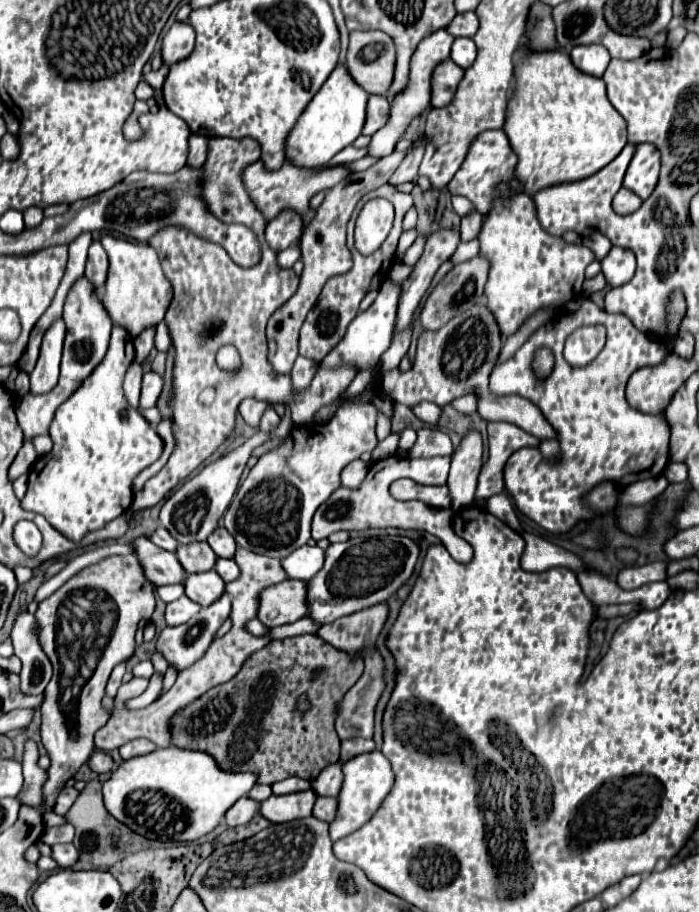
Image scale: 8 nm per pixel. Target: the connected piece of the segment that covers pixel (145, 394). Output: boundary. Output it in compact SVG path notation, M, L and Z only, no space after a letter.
M146 372L142 378L142 394L140 394L140 408L152 408L156 406L156 400L160 396L162 390L162 376L156 372Z

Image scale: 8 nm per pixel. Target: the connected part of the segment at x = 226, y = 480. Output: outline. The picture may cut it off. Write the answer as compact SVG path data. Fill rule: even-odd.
M286 405L285 415L281 418L278 427L271 432L259 431L250 437L240 448L234 448L220 456L218 460L206 464L198 474L194 474L190 480L186 480L178 490L174 490L162 510L160 510L160 524L178 540L178 544L190 544L198 540L206 540L214 528L218 526L220 516L226 512L226 508L232 502L234 492L238 490L238 482L242 476L242 470L246 466L246 460L250 458L250 450L262 445L274 438L286 437L292 428L290 408Z

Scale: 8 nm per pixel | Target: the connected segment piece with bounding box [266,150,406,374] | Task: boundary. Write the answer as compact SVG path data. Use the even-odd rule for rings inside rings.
M394 150L390 156L380 158L368 170L348 176L348 180L342 180L340 184L336 184L336 188L330 188L326 192L324 202L314 210L314 216L308 222L308 226L302 234L302 240L300 240L302 262L304 262L304 270L302 270L302 276L300 276L300 286L298 286L296 294L284 306L280 306L268 320L268 330L266 330L268 346L270 346L268 358L270 358L270 364L274 366L274 370L278 374L288 374L292 370L292 364L298 356L300 326L306 320L306 314L310 312L310 308L316 304L326 280L330 280L332 276L340 276L340 274L344 274L352 268L352 254L346 246L346 224L352 216L352 210L354 210L356 202L366 192L370 192L372 188L380 188L382 184L386 184L404 156L406 156L406 152L396 152Z

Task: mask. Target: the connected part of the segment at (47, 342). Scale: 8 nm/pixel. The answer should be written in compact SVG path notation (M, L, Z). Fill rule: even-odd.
M56 318L52 322L52 326L46 330L44 340L42 340L42 348L40 348L38 364L36 364L34 372L29 374L32 394L46 394L58 384L64 332L66 332L66 326L64 326L62 318Z

